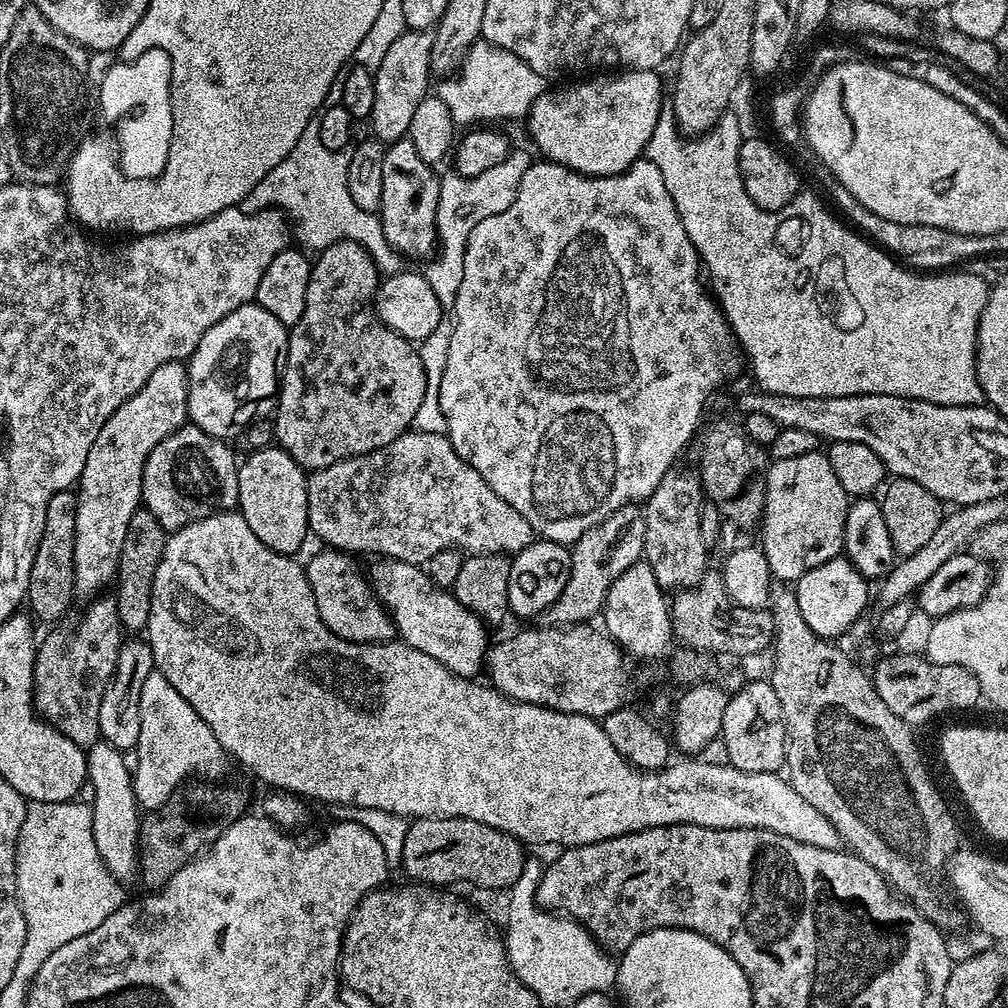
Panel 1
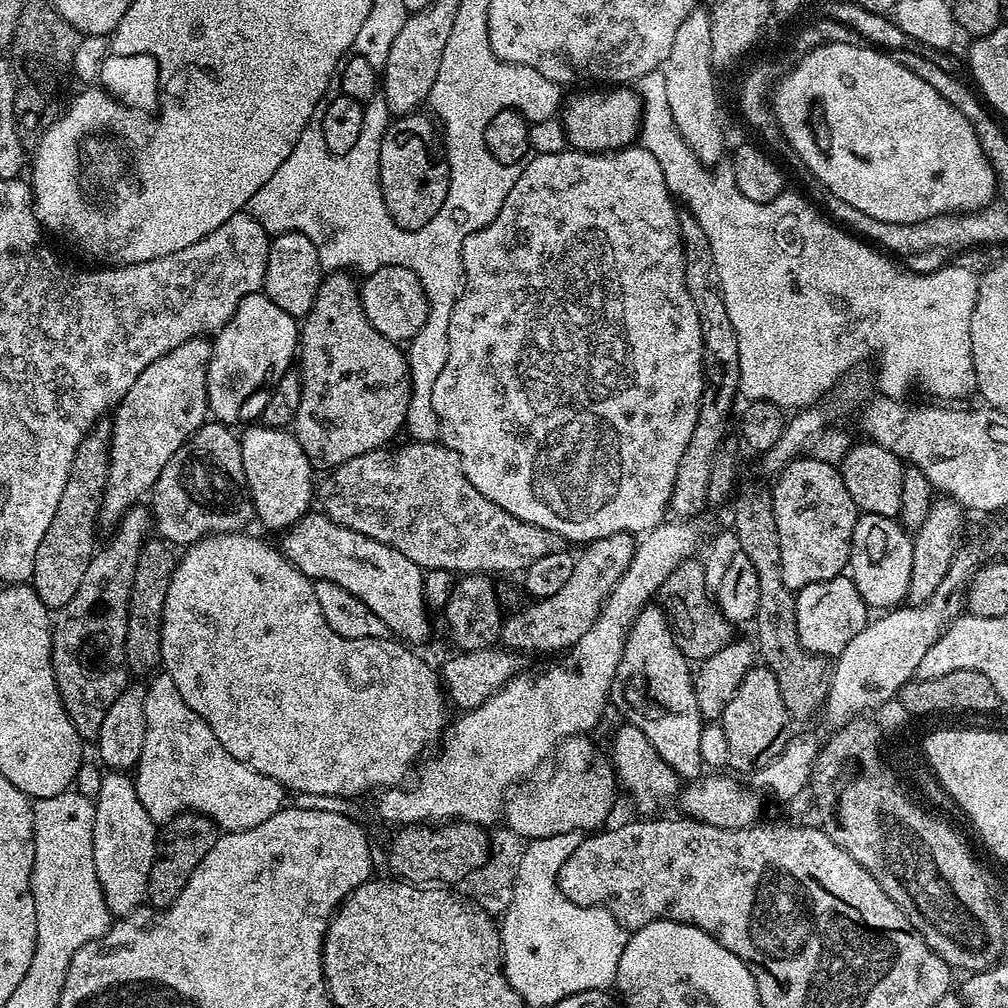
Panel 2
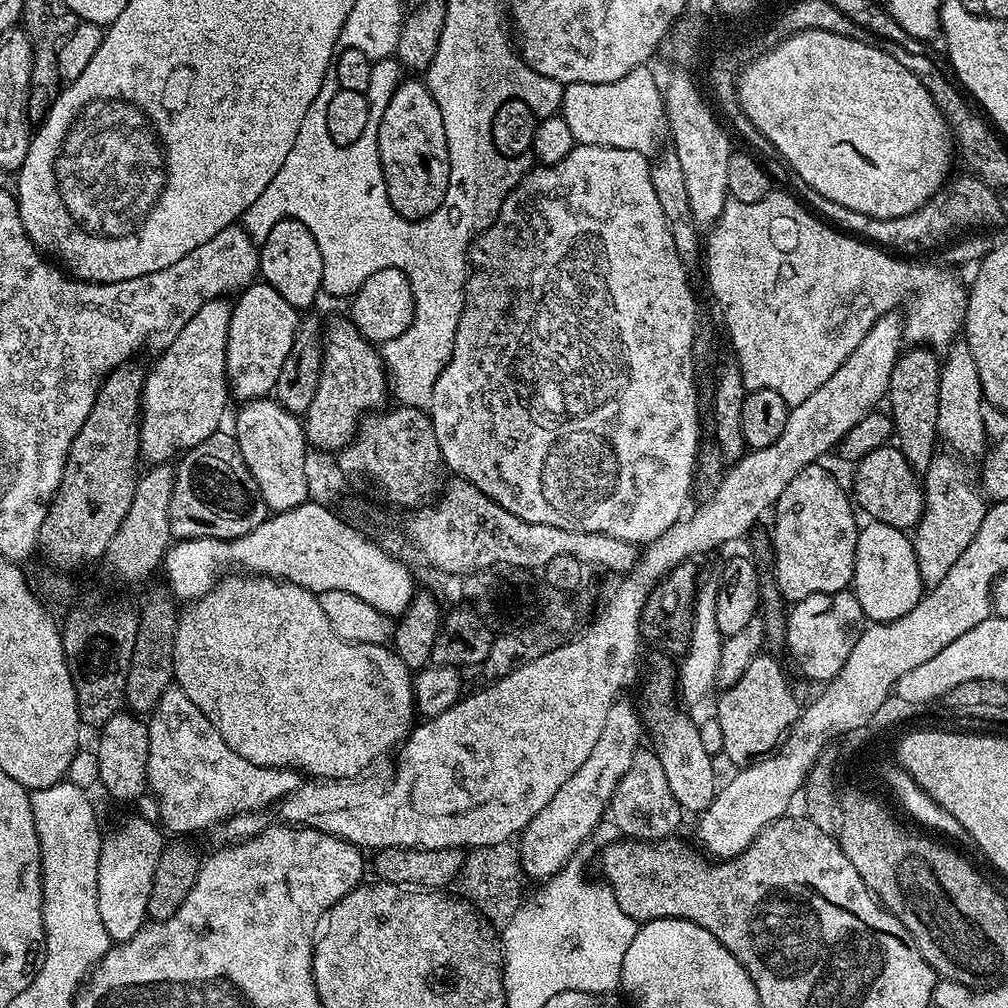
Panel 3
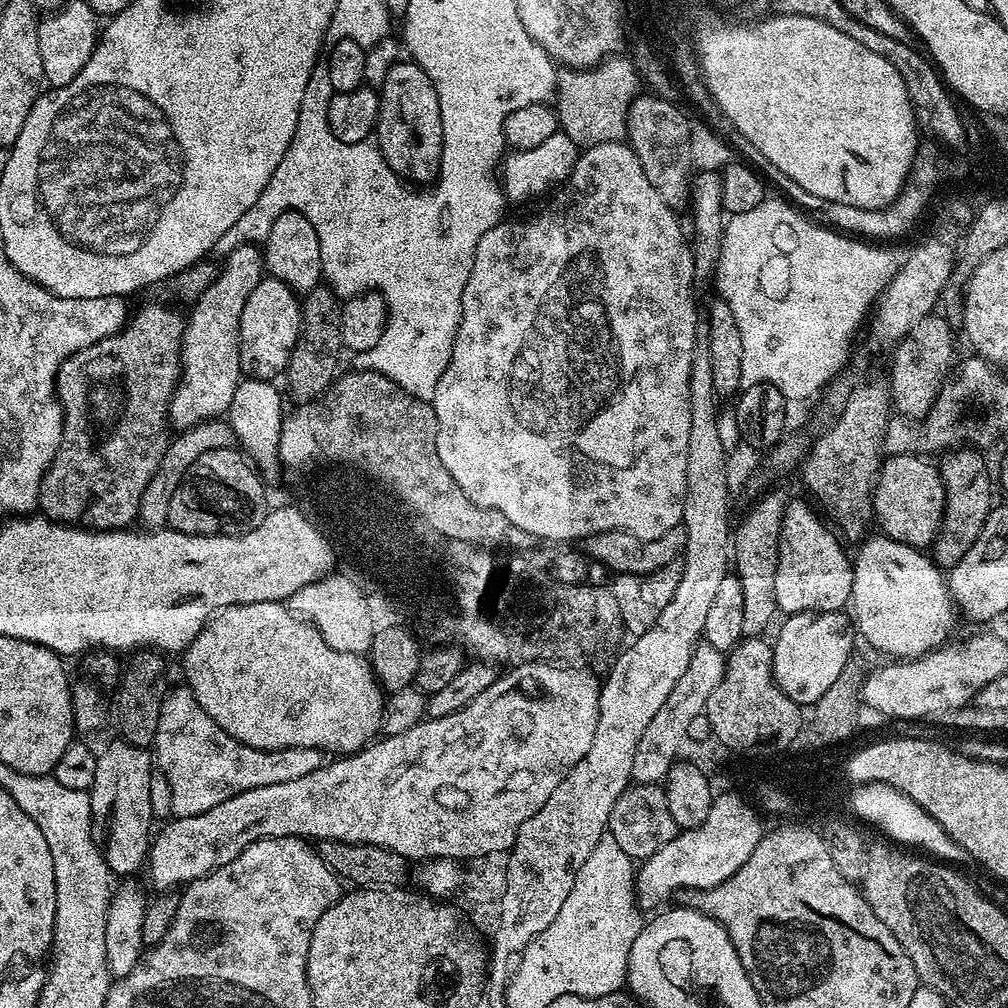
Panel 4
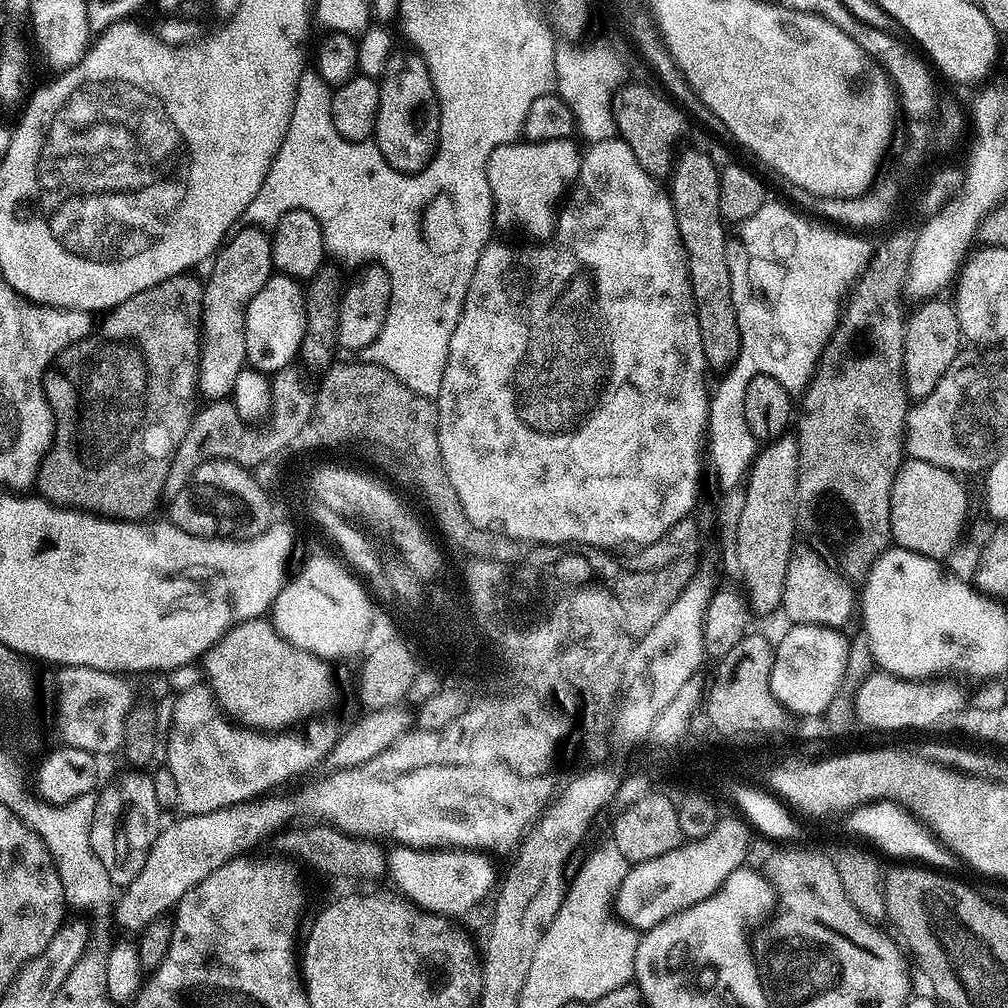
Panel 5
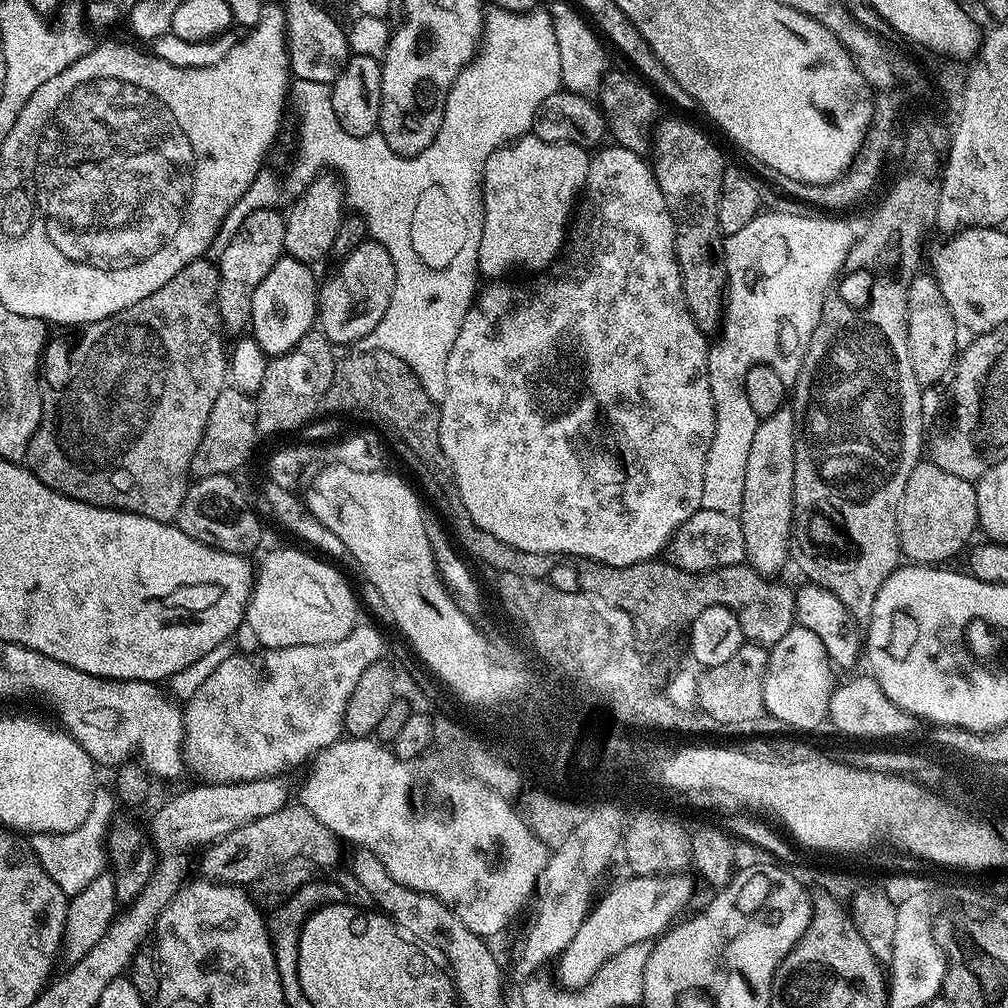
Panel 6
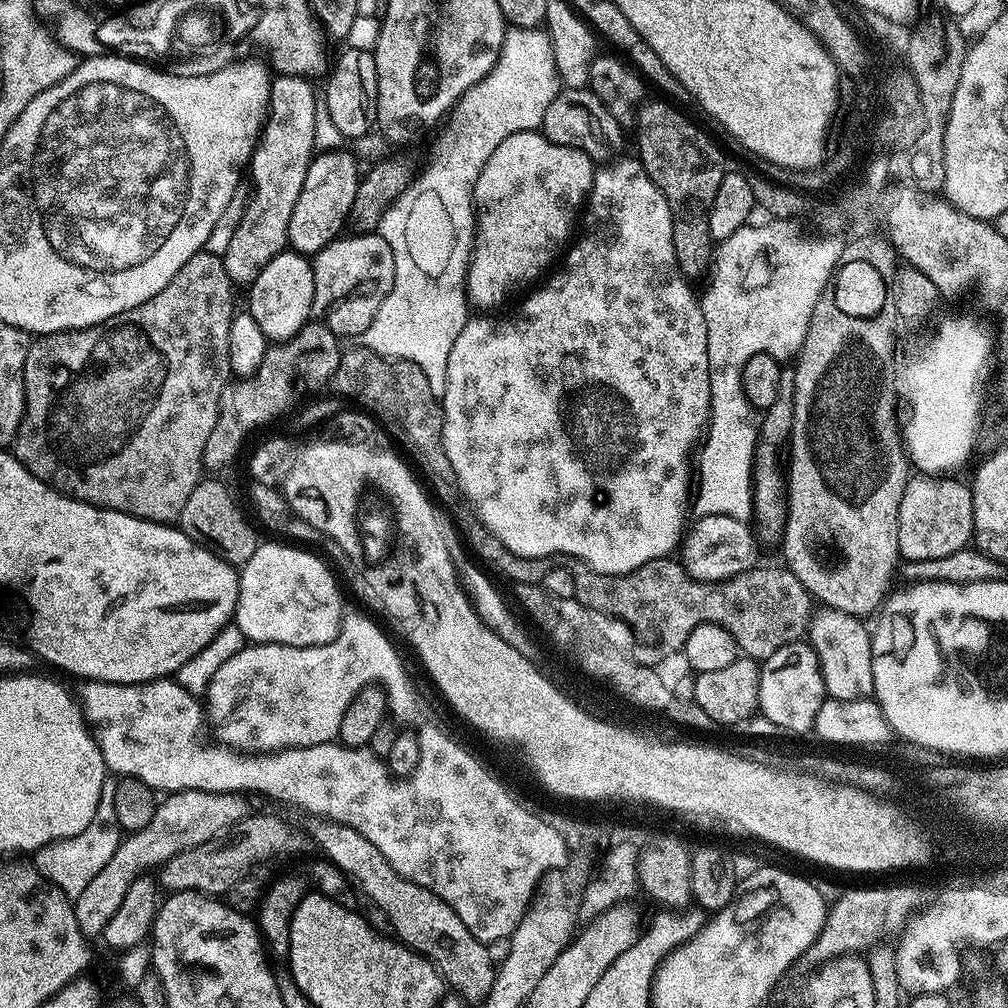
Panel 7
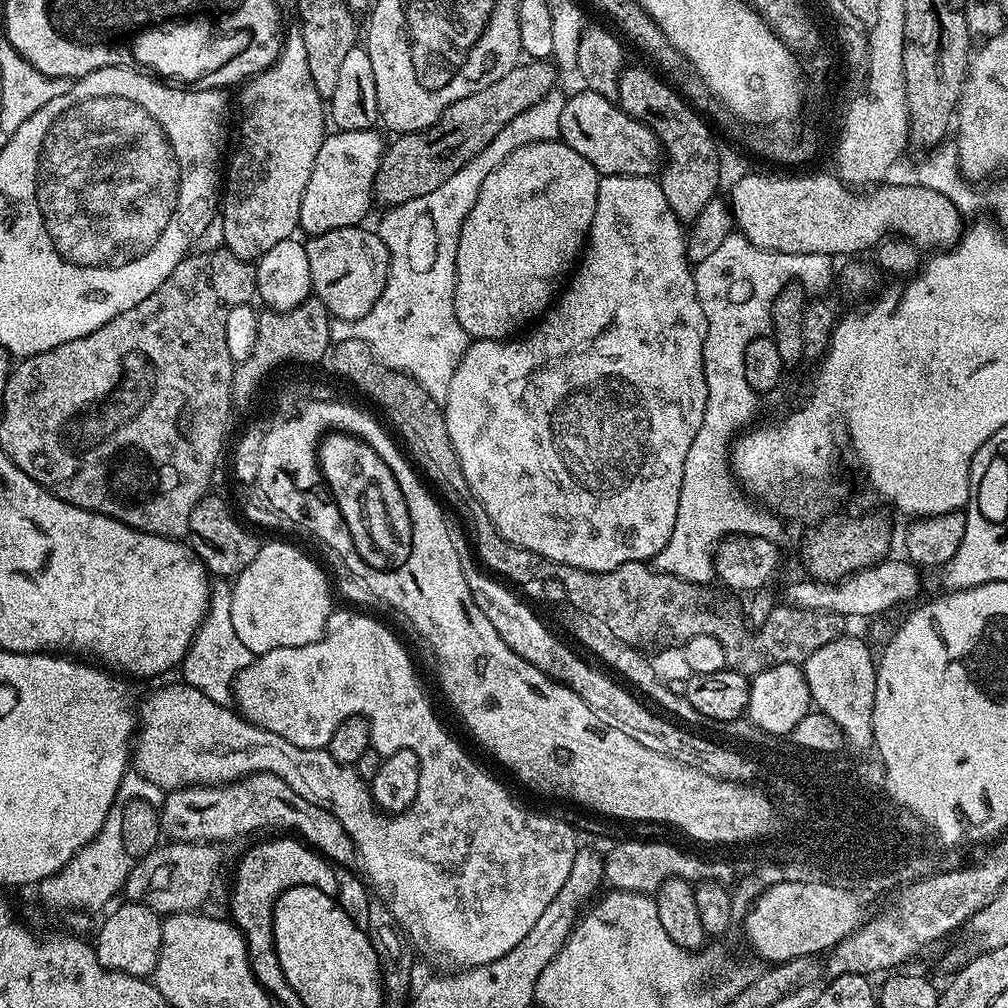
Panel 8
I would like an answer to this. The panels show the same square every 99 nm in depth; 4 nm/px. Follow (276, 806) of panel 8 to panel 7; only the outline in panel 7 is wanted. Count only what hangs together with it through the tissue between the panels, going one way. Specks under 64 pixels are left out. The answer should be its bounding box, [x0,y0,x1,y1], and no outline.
[306,815,496,1001]

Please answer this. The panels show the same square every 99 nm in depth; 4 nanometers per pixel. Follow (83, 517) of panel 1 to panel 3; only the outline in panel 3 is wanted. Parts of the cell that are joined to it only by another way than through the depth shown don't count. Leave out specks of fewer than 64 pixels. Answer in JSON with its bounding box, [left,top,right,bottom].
[140,299,232,465]

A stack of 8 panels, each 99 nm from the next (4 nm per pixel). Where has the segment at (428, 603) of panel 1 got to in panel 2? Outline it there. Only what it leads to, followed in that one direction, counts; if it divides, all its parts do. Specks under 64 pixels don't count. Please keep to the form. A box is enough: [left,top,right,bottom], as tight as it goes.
[282,510,431,646]

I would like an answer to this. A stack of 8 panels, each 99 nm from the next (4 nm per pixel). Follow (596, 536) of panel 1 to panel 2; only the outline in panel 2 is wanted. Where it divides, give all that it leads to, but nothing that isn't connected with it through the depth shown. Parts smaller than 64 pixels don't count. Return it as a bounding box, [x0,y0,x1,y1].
[499,532,637,654]

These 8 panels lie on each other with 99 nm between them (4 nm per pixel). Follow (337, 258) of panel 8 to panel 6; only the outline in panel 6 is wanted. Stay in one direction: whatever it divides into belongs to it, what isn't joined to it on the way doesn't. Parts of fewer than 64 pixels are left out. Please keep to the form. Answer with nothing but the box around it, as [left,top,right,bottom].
[318,238,396,346]

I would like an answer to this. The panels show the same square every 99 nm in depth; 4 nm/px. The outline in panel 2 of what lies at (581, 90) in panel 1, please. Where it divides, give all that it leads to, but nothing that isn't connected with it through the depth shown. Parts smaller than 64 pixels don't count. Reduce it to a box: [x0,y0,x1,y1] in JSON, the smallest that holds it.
[558,86,640,152]

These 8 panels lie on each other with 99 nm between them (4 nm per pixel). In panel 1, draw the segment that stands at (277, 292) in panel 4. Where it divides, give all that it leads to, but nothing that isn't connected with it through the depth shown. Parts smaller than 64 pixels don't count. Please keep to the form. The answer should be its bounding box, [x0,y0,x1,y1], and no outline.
[187,302,289,441]

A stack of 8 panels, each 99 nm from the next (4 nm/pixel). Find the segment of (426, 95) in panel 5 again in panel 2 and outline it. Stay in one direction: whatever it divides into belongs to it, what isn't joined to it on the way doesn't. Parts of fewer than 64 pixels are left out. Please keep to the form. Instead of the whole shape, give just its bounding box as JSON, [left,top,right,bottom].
[380,111,450,230]

